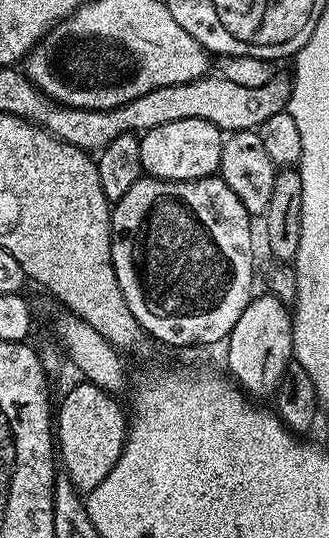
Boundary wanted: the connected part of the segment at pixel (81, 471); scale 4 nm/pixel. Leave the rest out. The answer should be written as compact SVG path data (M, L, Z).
M84 380L78 381L78 386L73 386L65 394L65 399L61 402L61 407L55 410L55 444L59 449L59 460L65 464L65 474L73 482L73 487L82 492L88 492L99 488L103 480L107 480L107 472L115 468L119 456L125 447L127 437L127 418L121 411L121 406L116 397L108 394L106 390L101 390L92 382Z

